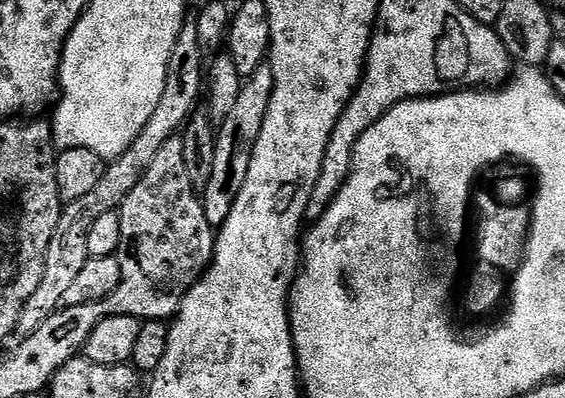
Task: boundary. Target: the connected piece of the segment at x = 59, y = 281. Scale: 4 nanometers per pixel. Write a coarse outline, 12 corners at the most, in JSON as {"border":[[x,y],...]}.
{"border":[[185,20],[146,127],[102,180],[61,208],[46,271],[18,319],[34,332],[88,262],[90,226],[138,187],[206,89],[198,23]]}

